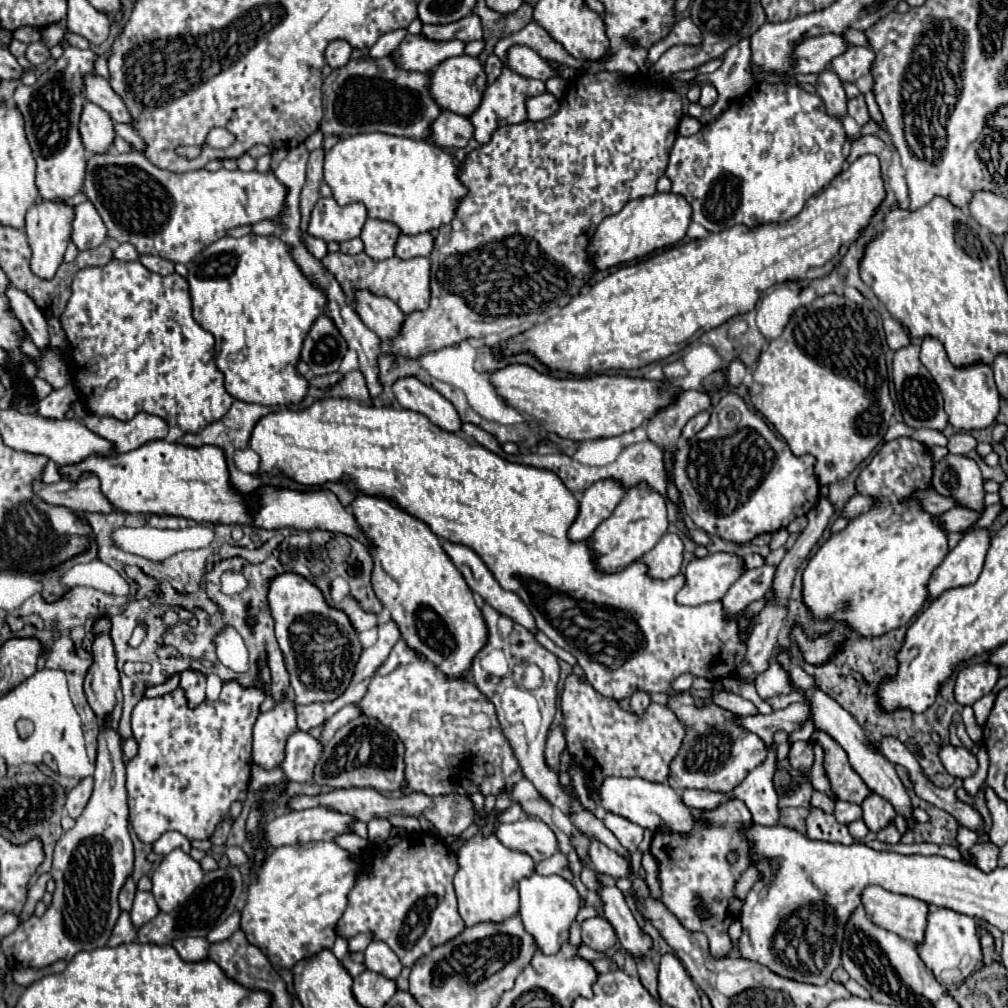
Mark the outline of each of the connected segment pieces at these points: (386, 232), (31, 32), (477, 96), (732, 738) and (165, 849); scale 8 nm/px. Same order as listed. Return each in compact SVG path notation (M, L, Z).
M369 218L361 232L365 252L373 260L387 260L395 256L395 244L399 236L401 236L401 230L393 222L377 220L377 218Z
M23 26L23 28L13 32L13 38L19 40L19 42L25 42L25 44L31 44L31 42L41 40L41 32L37 28L33 28L33 26Z
M467 54L449 58L431 72L431 94L435 96L437 104L443 110L451 110L461 116L471 116L477 110L485 88L487 88L487 74L483 70L483 64L479 62L479 58Z
M681 692L681 694L673 694L667 698L667 708L675 712L675 716L681 720L681 724L685 726L685 738L683 744L677 752L677 756L671 760L669 768L669 778L667 782L671 784L671 788L675 788L677 792L685 790L685 788L697 788L697 790L711 790L711 792L731 792L733 788L737 788L745 776L755 770L757 766L761 766L767 758L767 748L763 744L763 740L745 730L743 726L737 724L737 716L721 706L717 706L711 698L695 698L691 692Z
M165 832L165 834L153 844L153 852L155 852L155 854L161 854L161 856L169 854L173 848L183 848L183 852L189 854L191 842L189 842L183 834L179 834L179 832Z

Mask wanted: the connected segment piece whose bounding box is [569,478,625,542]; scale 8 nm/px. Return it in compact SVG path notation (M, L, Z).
M611 478L591 484L585 490L585 496L581 500L579 516L573 522L573 526L569 528L569 540L579 542L579 540L589 538L595 532L595 528L607 516L611 516L611 512L615 510L615 506L623 498L623 494L625 494L623 484L617 480L611 480Z

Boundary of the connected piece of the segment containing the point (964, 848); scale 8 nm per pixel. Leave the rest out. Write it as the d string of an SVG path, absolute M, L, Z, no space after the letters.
M959 828L957 840L959 840L959 850L963 852L963 856L969 858L969 850L971 850L977 842L985 842L985 836L977 836L977 834L971 832L969 828Z

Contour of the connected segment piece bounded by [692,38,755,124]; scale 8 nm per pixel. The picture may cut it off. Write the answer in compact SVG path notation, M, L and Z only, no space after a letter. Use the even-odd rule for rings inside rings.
M743 38L735 46L731 46L723 56L723 64L713 74L700 74L692 82L702 84L711 81L712 78L719 98L711 108L703 108L699 114L695 110L695 118L701 124L719 118L735 98L743 96L755 84L755 76L751 70L749 38Z

